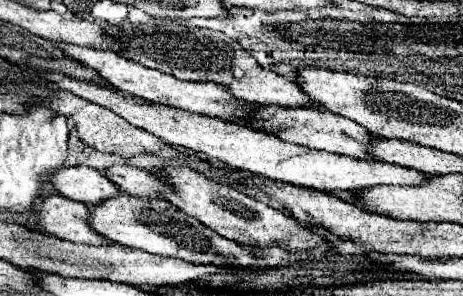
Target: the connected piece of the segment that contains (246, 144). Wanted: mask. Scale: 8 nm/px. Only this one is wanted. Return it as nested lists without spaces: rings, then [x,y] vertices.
[[[45,72],[41,74],[45,80],[59,84],[63,90],[69,90],[89,102],[95,102],[99,106],[105,106],[125,118],[129,124],[147,130],[149,134],[155,134],[163,142],[179,148],[187,148],[191,152],[205,154],[211,160],[225,162],[229,168],[245,170],[263,178],[295,184],[295,186],[307,186],[307,188],[317,188],[325,192],[337,192],[337,190],[365,190],[369,186],[417,186],[429,182],[427,174],[421,174],[417,170],[409,170],[405,166],[389,166],[387,162],[377,162],[377,160],[355,160],[349,156],[339,156],[339,154],[329,154],[321,150],[311,150],[305,146],[297,146],[291,142],[281,142],[275,134],[263,132],[249,128],[245,124],[235,124],[235,122],[225,122],[219,118],[209,118],[201,114],[189,114],[179,108],[163,106],[163,104],[153,104],[145,102],[139,98],[125,98],[117,94],[115,90],[91,84],[91,82],[79,82],[73,80],[65,74],[59,72]]]

